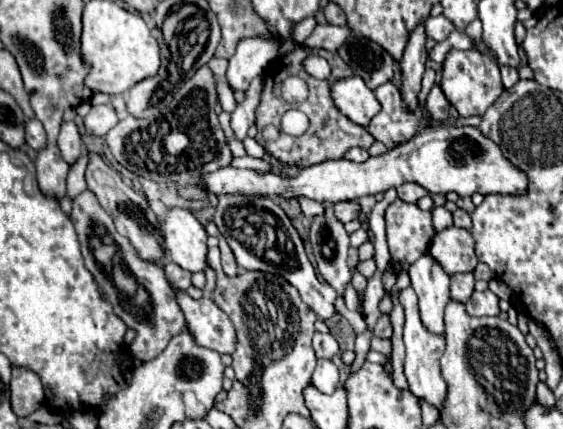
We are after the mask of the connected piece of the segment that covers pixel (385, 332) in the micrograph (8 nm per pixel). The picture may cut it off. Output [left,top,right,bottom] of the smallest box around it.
[374,314,392,338]

